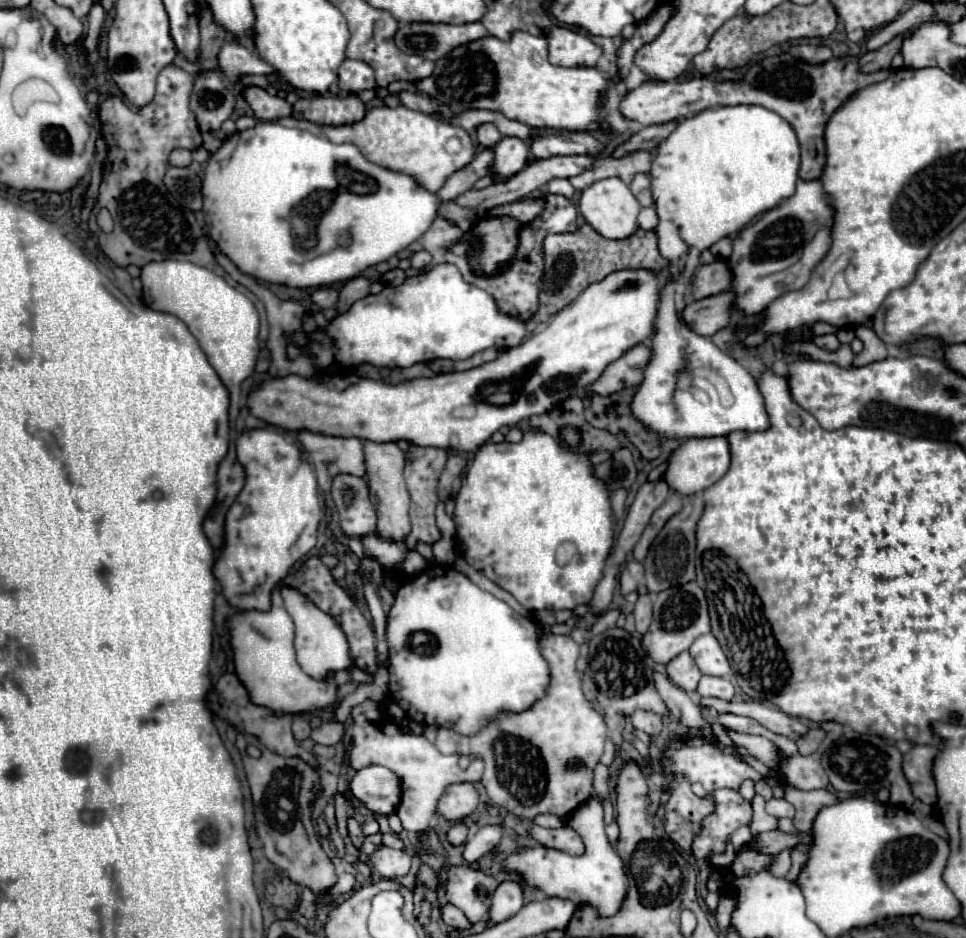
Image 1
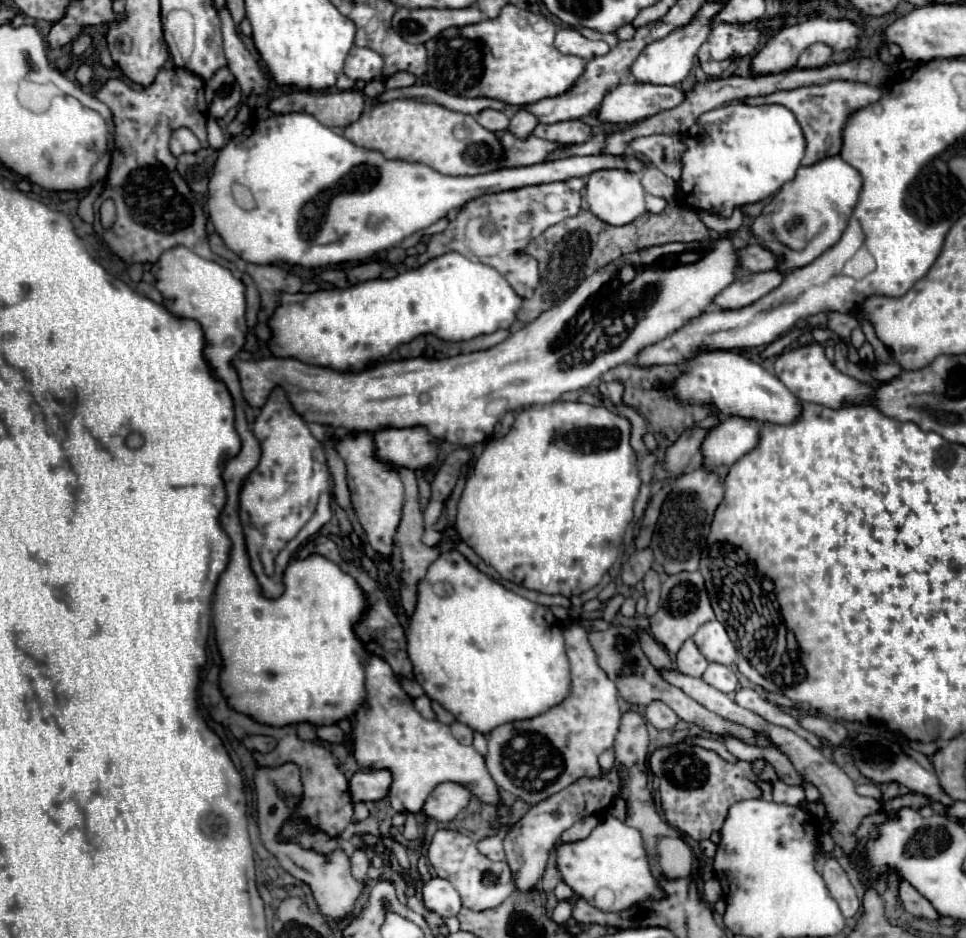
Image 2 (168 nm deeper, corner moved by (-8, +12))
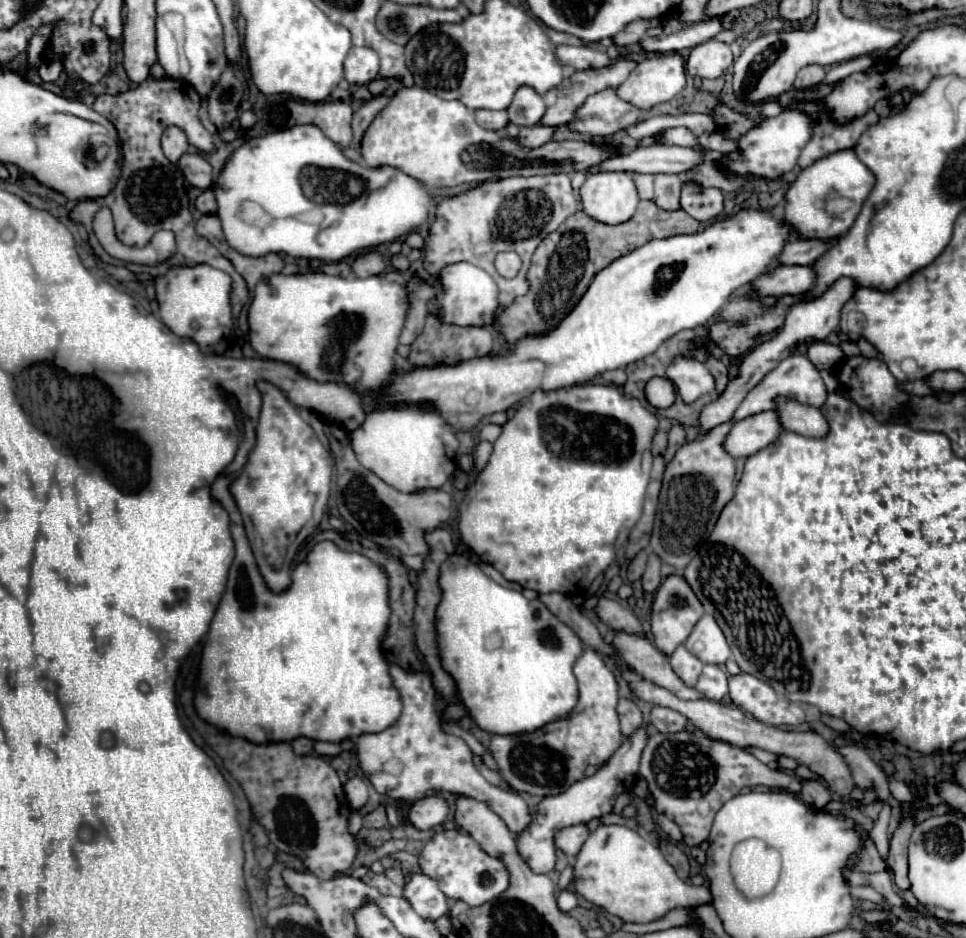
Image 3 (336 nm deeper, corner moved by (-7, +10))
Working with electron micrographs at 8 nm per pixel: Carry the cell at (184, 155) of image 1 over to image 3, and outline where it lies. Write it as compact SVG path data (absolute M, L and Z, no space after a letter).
M168 127L162 135L162 149L164 149L164 155L176 163L186 151L188 151L190 143L186 139L186 133L180 129L180 127Z

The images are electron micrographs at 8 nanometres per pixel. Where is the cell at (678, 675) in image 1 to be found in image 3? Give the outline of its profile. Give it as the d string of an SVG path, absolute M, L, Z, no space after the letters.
M680 645L672 655L670 655L670 665L674 669L674 673L686 683L686 685L696 685L702 669L704 669L704 663L692 655L684 645Z

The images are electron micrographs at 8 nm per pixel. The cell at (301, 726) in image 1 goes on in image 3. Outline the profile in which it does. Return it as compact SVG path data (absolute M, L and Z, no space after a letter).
M296 737L292 741L292 747L294 747L296 755L308 755L308 753L314 751L314 741L308 739L308 737Z

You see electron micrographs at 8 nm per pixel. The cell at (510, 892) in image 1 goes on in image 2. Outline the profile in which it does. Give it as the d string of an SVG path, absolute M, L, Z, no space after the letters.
M609 769L599 777L593 779L577 779L577 783L569 785L567 789L559 791L557 795L551 795L549 799L533 805L505 835L505 855L507 863L513 871L517 889L529 891L537 885L537 881L543 877L549 853L555 849L555 843L559 841L561 833L569 829L573 823L587 815L601 815L609 811L611 803L619 795L621 789L621 773L617 769Z

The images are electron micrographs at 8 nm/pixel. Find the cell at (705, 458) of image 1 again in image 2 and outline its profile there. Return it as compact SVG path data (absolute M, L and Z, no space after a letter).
M731 415L725 421L717 423L705 443L703 443L703 461L705 467L719 467L719 465L733 465L745 453L757 447L761 433L761 421L745 419Z

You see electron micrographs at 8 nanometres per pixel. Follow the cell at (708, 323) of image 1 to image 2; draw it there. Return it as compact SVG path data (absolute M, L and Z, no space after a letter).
M765 271L765 273L749 273L735 279L727 289L723 289L715 301L721 309L741 309L757 299L771 293L783 281L783 273Z

